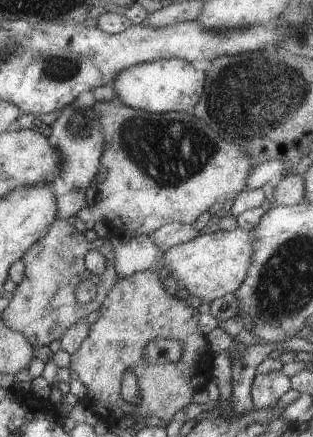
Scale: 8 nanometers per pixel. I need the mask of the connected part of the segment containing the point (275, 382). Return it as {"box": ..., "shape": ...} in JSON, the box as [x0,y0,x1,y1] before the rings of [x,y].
{"box":[251,372,291,410],"shape":[[[270,372],[257,373],[251,385],[251,398],[256,410],[272,408],[284,393],[290,391],[291,381],[285,374]]]}

